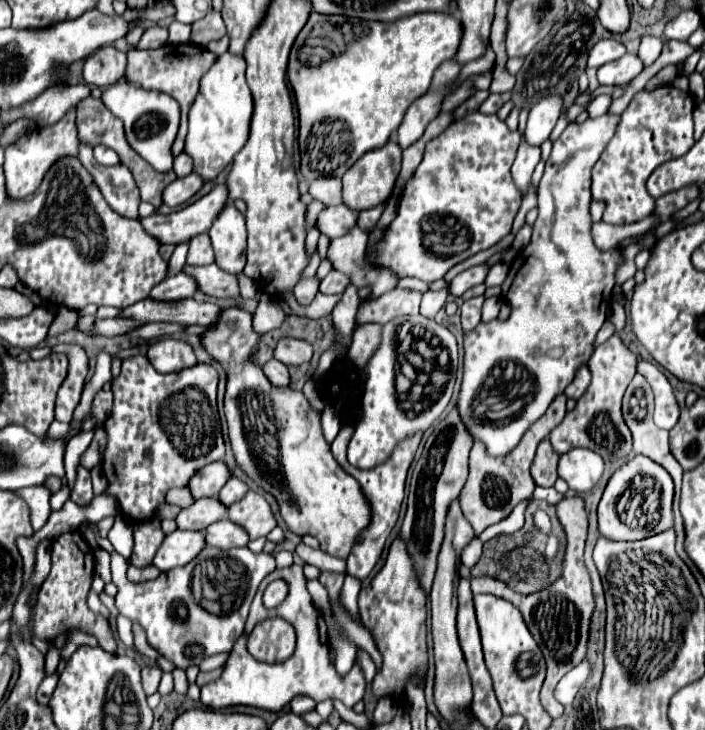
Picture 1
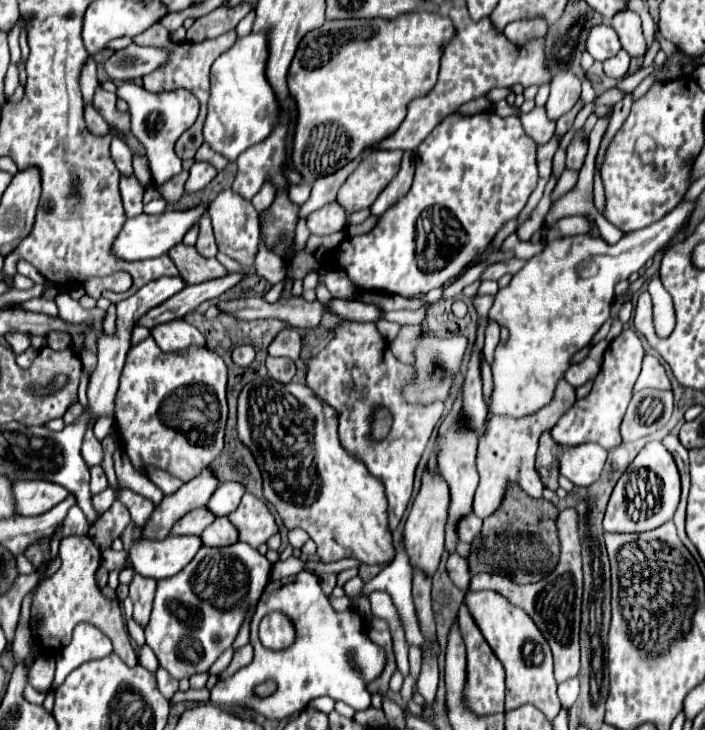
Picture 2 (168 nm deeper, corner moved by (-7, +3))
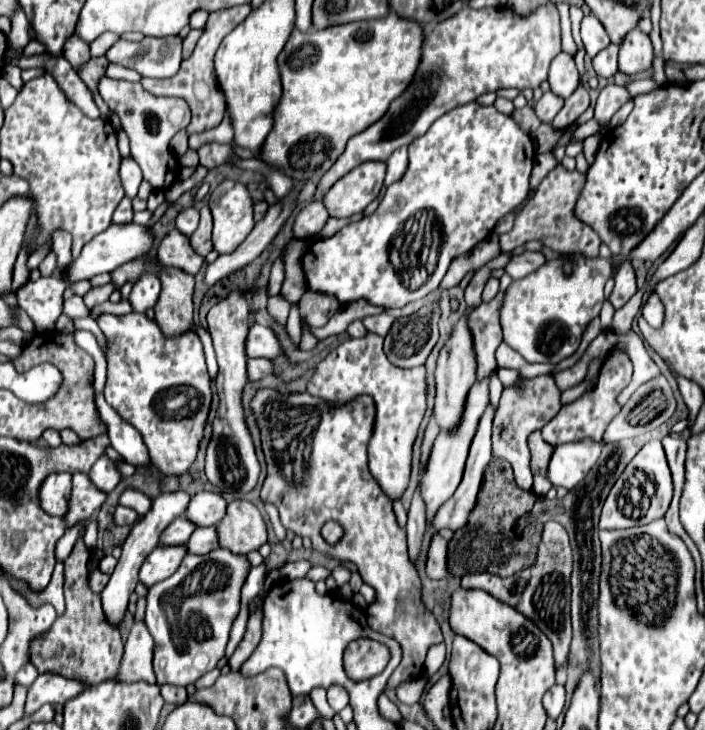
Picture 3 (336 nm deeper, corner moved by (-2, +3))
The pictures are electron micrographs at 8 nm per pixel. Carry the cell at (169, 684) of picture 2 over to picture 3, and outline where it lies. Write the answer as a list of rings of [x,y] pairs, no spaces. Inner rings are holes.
[[[164,684],[160,688],[160,692],[162,692],[164,702],[168,702],[168,704],[184,704],[188,700],[186,688],[174,688],[172,684]]]

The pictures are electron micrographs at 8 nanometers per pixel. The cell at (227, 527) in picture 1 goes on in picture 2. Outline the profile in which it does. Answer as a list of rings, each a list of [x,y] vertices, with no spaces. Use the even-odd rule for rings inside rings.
[[[215,518],[215,522],[201,534],[201,540],[205,546],[215,546],[215,548],[231,546],[237,542],[237,532],[227,518]]]

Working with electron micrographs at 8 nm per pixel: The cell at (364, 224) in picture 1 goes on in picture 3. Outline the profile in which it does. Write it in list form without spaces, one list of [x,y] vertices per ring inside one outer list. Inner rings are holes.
[[[398,148],[390,158],[388,158],[388,170],[386,170],[386,180],[384,180],[384,188],[388,188],[390,184],[394,184],[396,180],[400,180],[408,168],[408,154],[406,148]]]

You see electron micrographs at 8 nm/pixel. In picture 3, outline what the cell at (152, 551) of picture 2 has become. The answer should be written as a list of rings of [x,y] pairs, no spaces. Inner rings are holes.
[[[158,546],[150,556],[144,560],[140,568],[140,582],[150,588],[156,582],[166,580],[174,574],[174,568],[182,562],[182,556],[186,556],[186,546]]]

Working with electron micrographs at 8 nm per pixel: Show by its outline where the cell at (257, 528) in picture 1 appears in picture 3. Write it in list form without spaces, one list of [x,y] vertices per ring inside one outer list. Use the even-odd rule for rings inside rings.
[[[232,500],[228,512],[218,524],[220,546],[238,554],[258,550],[266,540],[266,522],[258,508],[248,500]]]

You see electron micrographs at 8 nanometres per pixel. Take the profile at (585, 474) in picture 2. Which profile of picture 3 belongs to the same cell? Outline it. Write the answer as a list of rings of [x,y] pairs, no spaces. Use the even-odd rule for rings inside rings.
[[[590,438],[556,446],[548,466],[550,482],[554,486],[572,490],[592,470],[600,456],[600,450],[602,446]]]

